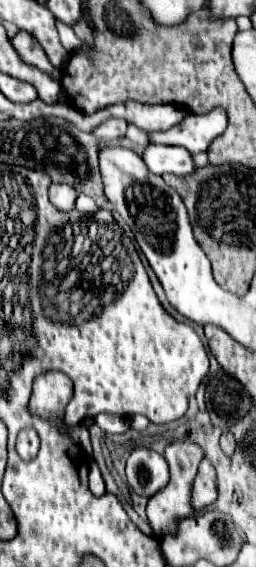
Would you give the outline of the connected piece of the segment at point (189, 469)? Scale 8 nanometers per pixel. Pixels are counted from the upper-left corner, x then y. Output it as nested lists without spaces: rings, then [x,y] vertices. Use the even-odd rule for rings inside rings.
[[[171,443],[165,449],[165,459],[167,459],[169,469],[171,469],[171,479],[147,503],[149,525],[151,525],[151,529],[153,529],[153,533],[157,537],[163,537],[167,533],[173,533],[175,531],[175,521],[179,521],[181,517],[187,517],[187,515],[193,515],[195,513],[193,511],[193,505],[191,505],[191,487],[193,487],[193,479],[197,475],[199,461],[203,459],[203,451],[199,447],[195,447],[193,443]]]

